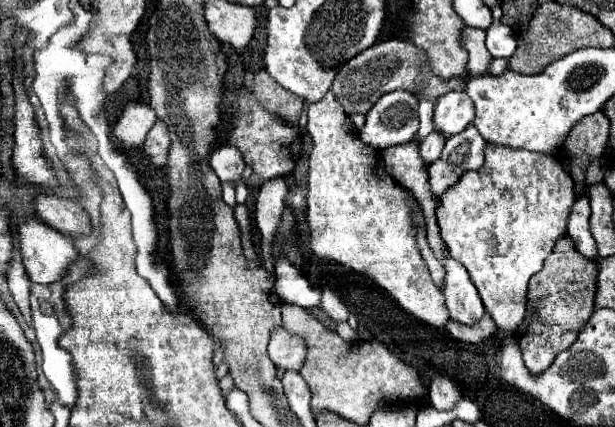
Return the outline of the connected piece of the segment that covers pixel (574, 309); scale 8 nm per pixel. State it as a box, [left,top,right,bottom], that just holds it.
[516,236,598,376]

